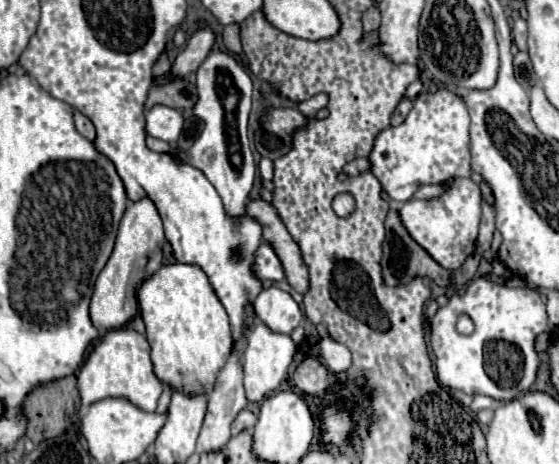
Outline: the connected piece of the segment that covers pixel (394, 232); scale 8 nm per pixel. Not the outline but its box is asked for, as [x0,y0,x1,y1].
[381,210,479,286]

